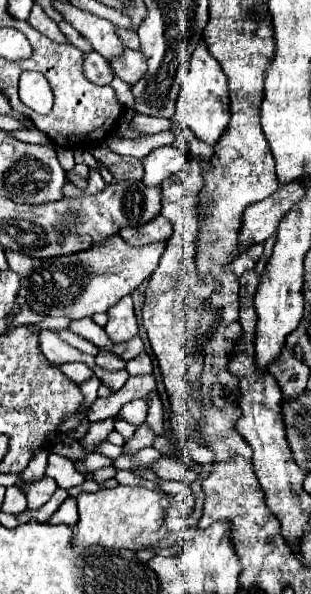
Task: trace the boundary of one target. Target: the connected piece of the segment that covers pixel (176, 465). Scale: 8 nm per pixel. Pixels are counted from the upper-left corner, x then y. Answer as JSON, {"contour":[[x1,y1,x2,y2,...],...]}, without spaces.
{"contour":[[163,456,161,462,153,464,153,472,157,472,157,476,161,480,179,480,179,482,193,482,197,478,197,472,195,470,189,470,181,460,173,460,173,458,167,458]]}

